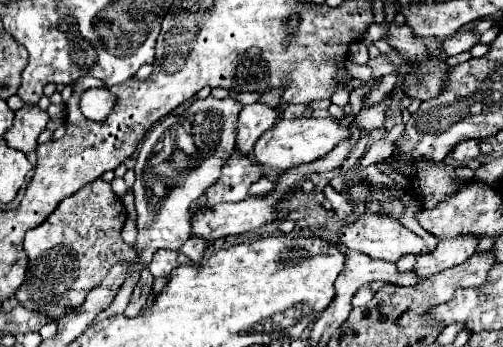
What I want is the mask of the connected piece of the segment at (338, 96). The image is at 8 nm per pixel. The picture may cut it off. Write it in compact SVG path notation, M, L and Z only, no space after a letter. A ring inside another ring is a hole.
M349 78L347 82L339 82L337 86L335 86L335 92L331 94L331 102L333 104L337 104L337 106L345 106L347 102L349 102L349 94L355 90L355 88L359 88L359 86L363 86L363 82L359 82L359 80L355 80L355 78Z

